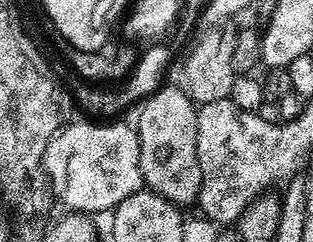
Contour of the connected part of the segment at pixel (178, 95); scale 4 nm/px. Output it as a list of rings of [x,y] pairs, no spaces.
[[[165,84],[145,98],[134,127],[141,153],[143,185],[175,206],[187,208],[199,199],[202,184],[202,168],[198,164],[198,106],[187,90],[176,86]]]

